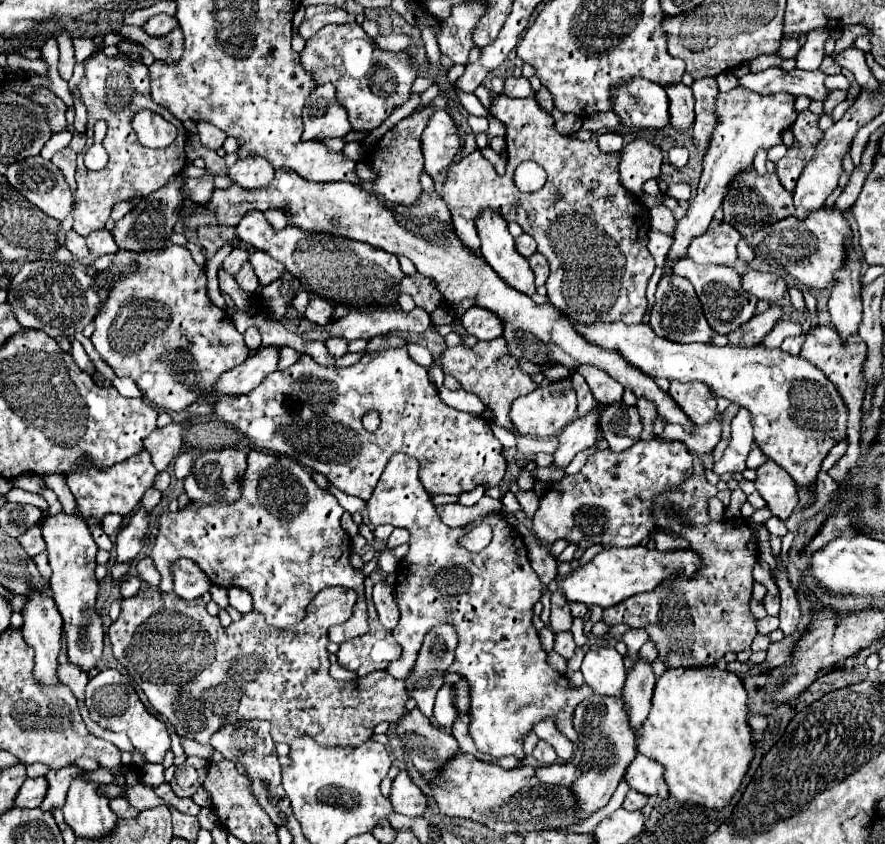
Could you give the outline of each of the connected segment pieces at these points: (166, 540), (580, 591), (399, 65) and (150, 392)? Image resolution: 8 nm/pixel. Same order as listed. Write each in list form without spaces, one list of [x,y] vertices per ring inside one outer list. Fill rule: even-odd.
[[[251,450],[247,454],[247,470],[241,476],[239,484],[241,484],[241,500],[237,500],[235,504],[213,502],[205,506],[189,502],[185,508],[177,512],[163,512],[159,516],[159,532],[155,538],[155,546],[149,554],[155,568],[161,574],[159,590],[171,592],[173,588],[171,566],[179,558],[189,558],[207,574],[211,584],[223,588],[237,586],[247,590],[253,596],[253,608],[265,616],[267,624],[277,628],[287,628],[303,620],[305,608],[315,598],[317,592],[329,586],[345,586],[357,592],[351,624],[361,624],[361,632],[365,632],[369,628],[365,596],[361,598],[361,582],[365,580],[365,576],[361,570],[355,570],[349,564],[351,540],[339,524],[341,514],[345,510],[341,508],[337,498],[321,490],[311,480],[311,474],[305,468],[301,468],[301,464],[297,464],[295,460],[259,450]],[[265,488],[269,488],[269,492],[281,492],[281,496],[289,496],[289,500],[301,500],[301,512],[273,512],[273,508],[269,508],[269,500],[265,500]]]
[[[643,546],[605,548],[603,552],[593,556],[585,566],[579,566],[563,580],[563,594],[569,602],[581,602],[585,606],[597,604],[601,608],[609,608],[629,596],[657,588],[663,580],[667,580],[673,574],[691,576],[697,572],[699,564],[701,558],[689,550],[677,550],[665,554],[659,550],[647,550]]]
[[[357,22],[323,26],[311,40],[307,40],[305,50],[301,52],[301,62],[313,72],[317,84],[331,82],[337,88],[337,100],[345,106],[353,130],[373,130],[381,126],[395,108],[409,100],[411,86],[417,78],[409,54],[375,48],[373,40]]]
[[[169,246],[163,252],[141,252],[137,258],[137,272],[131,276],[111,276],[101,272],[109,298],[105,300],[105,308],[95,318],[95,332],[91,342],[101,358],[115,370],[117,376],[133,378],[139,386],[141,394],[163,410],[181,412],[201,400],[201,392],[209,388],[209,384],[217,382],[221,372],[243,364],[247,358],[247,346],[243,342],[243,334],[237,332],[232,320],[225,310],[217,308],[205,290],[205,268],[195,264],[191,252],[183,246]],[[182,370],[196,370],[195,374],[180,374]]]

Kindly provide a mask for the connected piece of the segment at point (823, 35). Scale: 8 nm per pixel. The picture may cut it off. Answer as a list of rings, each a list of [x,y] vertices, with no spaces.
[[[817,28],[813,32],[809,32],[805,46],[797,52],[795,60],[797,60],[797,68],[801,70],[815,70],[819,68],[821,60],[823,60],[823,44],[829,38],[829,30]]]

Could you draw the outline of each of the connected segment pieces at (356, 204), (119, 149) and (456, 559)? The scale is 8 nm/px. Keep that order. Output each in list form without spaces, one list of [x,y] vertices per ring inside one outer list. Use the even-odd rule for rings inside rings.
[[[280,168],[275,170],[275,178],[267,187],[254,190],[246,190],[237,183],[232,184],[227,189],[214,189],[209,204],[205,206],[195,206],[193,202],[183,202],[183,208],[179,212],[181,222],[193,230],[199,226],[207,224],[227,224],[227,226],[237,226],[241,222],[241,216],[251,210],[261,210],[265,212],[267,208],[281,208],[287,210],[287,220],[289,224],[295,224],[303,230],[309,232],[327,232],[327,234],[337,234],[353,240],[361,240],[371,244],[373,248],[381,248],[389,254],[395,256],[405,256],[409,258],[417,272],[423,276],[431,278],[441,294],[449,300],[453,308],[461,304],[465,298],[473,298],[477,306],[483,306],[495,314],[505,324],[503,338],[507,342],[509,354],[515,358],[525,358],[533,364],[561,364],[567,366],[575,372],[577,364],[593,364],[605,372],[609,372],[611,378],[615,378],[619,384],[625,388],[633,390],[633,394],[647,396],[657,404],[657,412],[667,420],[685,426],[685,430],[691,430],[693,424],[689,418],[677,408],[671,396],[663,392],[653,378],[641,374],[641,370],[633,368],[623,360],[619,352],[609,352],[603,348],[597,348],[589,344],[585,338],[581,338],[569,320],[553,308],[553,304],[543,304],[537,306],[529,296],[509,288],[501,278],[489,268],[489,264],[475,252],[467,250],[457,236],[453,236],[453,226],[451,226],[451,216],[437,192],[421,192],[421,200],[417,204],[395,204],[393,210],[379,200],[377,194],[363,190],[361,186],[353,186],[347,182],[327,182],[327,184],[317,184],[309,182],[295,172]]]
[[[97,52],[85,60],[85,74],[79,82],[79,92],[81,100],[87,106],[87,144],[83,152],[77,154],[77,192],[75,192],[75,214],[73,214],[73,230],[79,236],[89,236],[95,230],[103,230],[113,204],[121,200],[131,200],[131,198],[143,198],[149,196],[151,192],[159,190],[165,186],[171,176],[177,176],[183,172],[187,166],[185,158],[185,142],[187,142],[187,132],[179,120],[169,120],[177,130],[179,136],[177,140],[163,148],[163,150],[149,150],[139,144],[137,134],[131,128],[133,112],[139,112],[143,108],[149,108],[153,112],[159,112],[161,106],[157,106],[151,98],[149,92],[149,70],[143,62],[133,62],[125,56],[121,58],[109,58],[103,52]],[[97,120],[107,122],[107,136],[103,138],[103,146],[109,152],[109,162],[103,170],[91,172],[83,166],[83,156],[85,152],[93,146],[93,124]]]
[[[395,454],[367,502],[371,524],[391,524],[409,530],[409,552],[397,566],[395,582],[401,620],[393,636],[401,644],[403,654],[389,664],[387,672],[397,680],[407,680],[425,632],[437,624],[453,624],[459,644],[455,662],[443,674],[457,672],[469,684],[469,734],[477,750],[493,758],[517,756],[523,760],[525,734],[547,718],[553,718],[561,734],[575,742],[573,712],[593,690],[585,684],[575,688],[565,674],[555,672],[545,660],[547,654],[531,622],[533,606],[543,596],[543,584],[529,564],[521,534],[501,514],[489,514],[459,530],[467,534],[473,526],[487,522],[493,528],[491,544],[479,554],[463,550],[459,546],[463,534],[455,534],[440,520],[431,496],[417,478],[417,470],[417,460],[407,454]]]

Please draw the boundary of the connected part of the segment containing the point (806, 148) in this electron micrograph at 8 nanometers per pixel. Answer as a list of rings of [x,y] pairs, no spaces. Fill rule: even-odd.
[[[809,110],[801,112],[791,128],[795,136],[795,144],[789,148],[789,152],[779,162],[775,162],[777,176],[789,192],[795,188],[797,178],[801,176],[805,164],[813,158],[815,146],[823,136],[817,120],[819,120],[817,114],[811,114]]]

